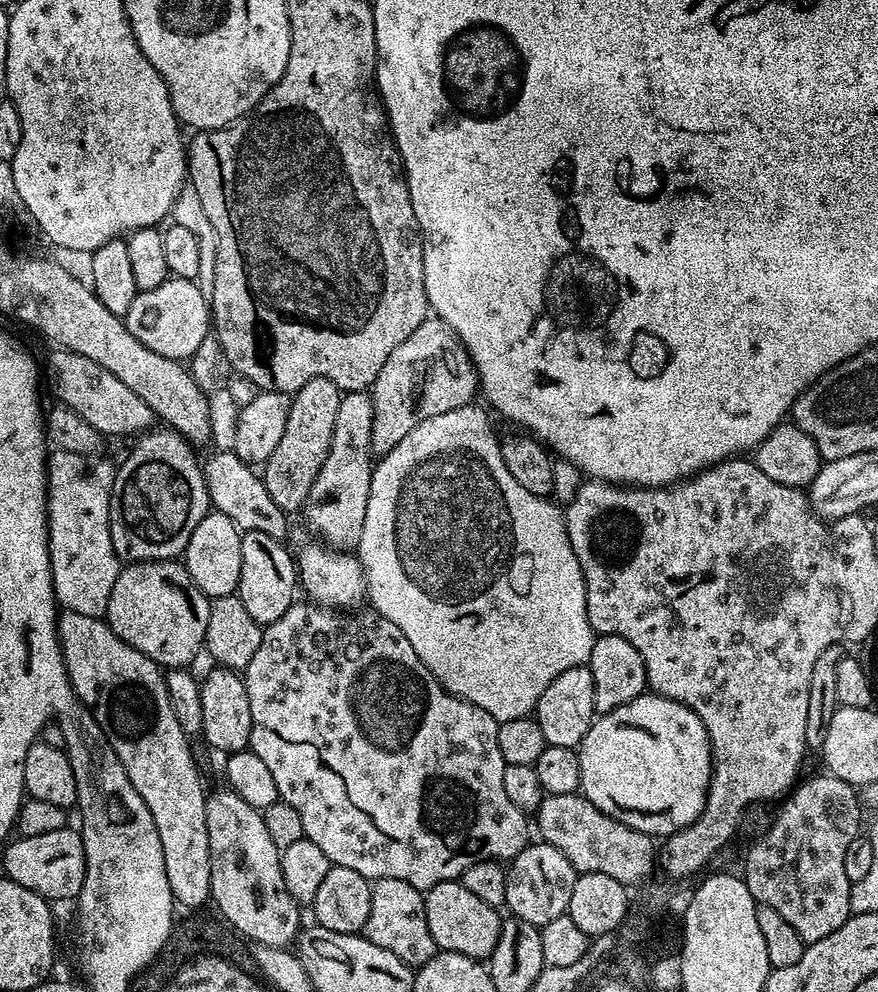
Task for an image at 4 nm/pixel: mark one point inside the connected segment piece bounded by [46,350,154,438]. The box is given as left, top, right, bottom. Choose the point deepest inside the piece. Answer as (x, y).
(113, 409)

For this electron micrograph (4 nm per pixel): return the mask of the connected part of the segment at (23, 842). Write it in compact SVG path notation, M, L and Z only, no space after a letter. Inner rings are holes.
M66 826L62 830L20 836L14 840L4 852L3 875L7 879L18 882L18 886L26 886L26 890L38 893L49 902L75 901L79 897L86 874L86 854L82 838L75 827Z

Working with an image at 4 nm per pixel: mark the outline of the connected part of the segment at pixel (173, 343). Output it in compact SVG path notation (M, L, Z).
M169 278L162 286L154 286L154 290L137 291L134 302L130 302L130 310L126 310L122 319L126 330L130 330L142 346L154 350L154 354L188 362L198 346L209 339L210 300L196 280Z

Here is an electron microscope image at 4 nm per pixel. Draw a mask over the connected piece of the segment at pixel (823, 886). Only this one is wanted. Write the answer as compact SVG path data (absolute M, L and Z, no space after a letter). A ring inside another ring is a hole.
M823 775L812 776L809 780L801 779L787 793L776 821L769 826L768 833L749 850L742 871L742 879L757 905L778 910L778 914L782 914L782 918L786 918L786 922L798 930L798 938L802 938L805 945L818 942L818 938L826 938L826 934L834 934L834 930L838 930L838 926L845 924L849 916L853 915L850 906L853 884L850 878L846 878L845 855L850 842L854 842L854 838L862 832L861 793L853 785L842 782L842 778Z

